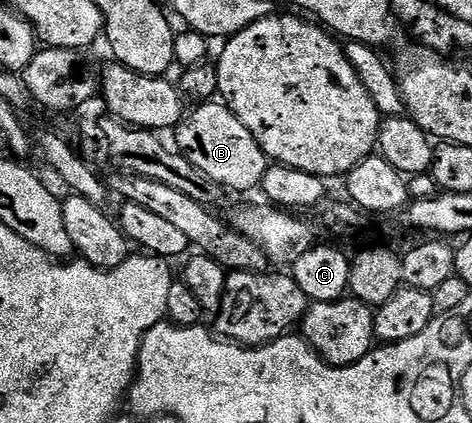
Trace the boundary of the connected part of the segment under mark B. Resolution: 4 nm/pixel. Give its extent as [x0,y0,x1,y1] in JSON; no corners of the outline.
[176,100,271,192]

